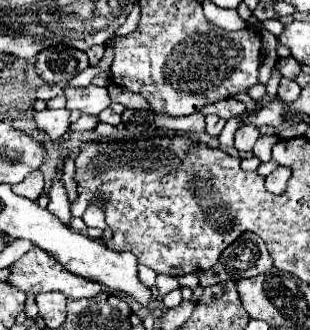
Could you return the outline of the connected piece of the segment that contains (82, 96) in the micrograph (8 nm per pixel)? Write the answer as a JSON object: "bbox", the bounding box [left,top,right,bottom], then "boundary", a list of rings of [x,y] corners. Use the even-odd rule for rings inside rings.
{"bbox":[63,85,111,115],"boundary":[[[87,85],[87,87],[65,87],[63,95],[67,97],[67,109],[79,109],[89,115],[99,115],[103,109],[111,105],[111,97],[107,87]]]}

